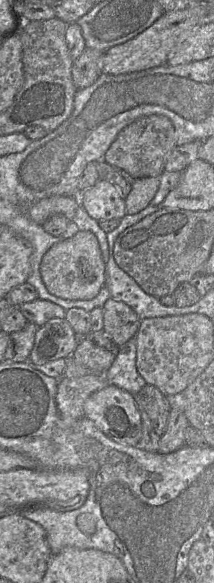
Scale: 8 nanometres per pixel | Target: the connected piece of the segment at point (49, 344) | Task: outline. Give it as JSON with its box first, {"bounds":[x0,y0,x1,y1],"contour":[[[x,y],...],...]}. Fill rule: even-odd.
{"bounds":[28,318,76,365],"contour":[[[66,318],[51,319],[38,328],[28,361],[33,365],[42,365],[67,358],[76,347],[75,332]]]}

